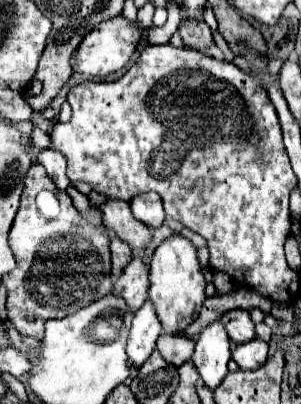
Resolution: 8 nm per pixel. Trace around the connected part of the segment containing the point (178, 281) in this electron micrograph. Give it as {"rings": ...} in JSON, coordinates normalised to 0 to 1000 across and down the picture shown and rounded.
{"rings":[[[578,579],[551,599],[538,599],[505,644],[498,644],[498,708],[492,708],[492,743],[505,748],[518,782],[532,787],[538,817],[551,827],[605,827],[664,777],[671,748],[684,743],[678,728],[684,693],[664,668],[664,649],[651,634],[651,609],[598,579]]]}

